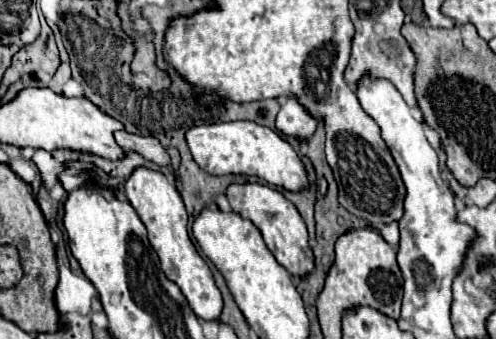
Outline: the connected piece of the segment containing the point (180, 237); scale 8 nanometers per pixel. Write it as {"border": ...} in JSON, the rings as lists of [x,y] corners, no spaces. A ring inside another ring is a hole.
{"border":[[[137,168],[131,174],[131,180],[125,182],[125,194],[147,228],[149,244],[157,252],[161,270],[165,272],[165,276],[181,288],[183,296],[187,298],[187,302],[197,318],[201,318],[205,322],[217,322],[221,316],[221,310],[223,310],[221,292],[215,286],[215,280],[213,280],[213,274],[211,274],[207,262],[199,256],[197,248],[193,246],[193,242],[189,238],[187,210],[183,206],[181,194],[175,190],[175,186],[169,184],[169,180],[161,172],[147,170],[147,168]]]}

